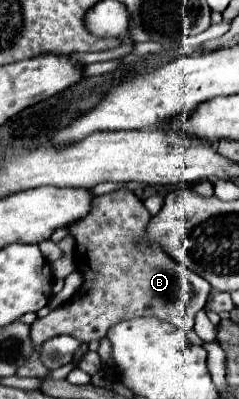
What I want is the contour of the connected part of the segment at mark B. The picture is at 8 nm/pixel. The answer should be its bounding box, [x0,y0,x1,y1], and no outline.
[18,189,212,379]

